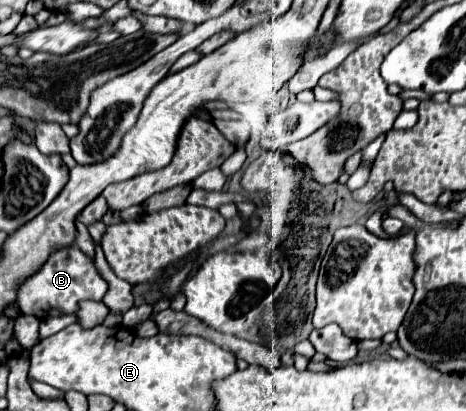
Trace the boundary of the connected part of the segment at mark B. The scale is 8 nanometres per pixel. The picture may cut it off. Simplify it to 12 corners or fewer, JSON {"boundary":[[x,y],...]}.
{"boundary":[[76,244],[54,252],[22,288],[36,318],[100,302],[108,282]]}

